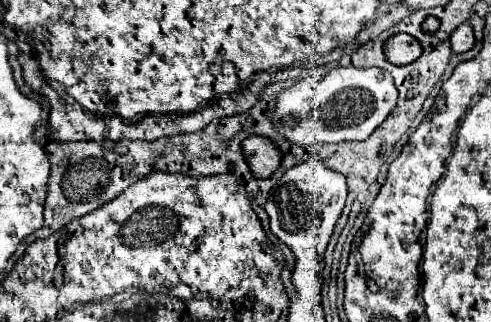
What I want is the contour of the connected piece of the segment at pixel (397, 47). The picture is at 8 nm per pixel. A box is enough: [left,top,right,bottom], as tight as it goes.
[384,34,422,66]

